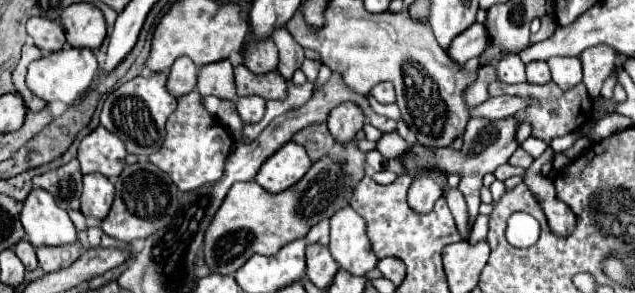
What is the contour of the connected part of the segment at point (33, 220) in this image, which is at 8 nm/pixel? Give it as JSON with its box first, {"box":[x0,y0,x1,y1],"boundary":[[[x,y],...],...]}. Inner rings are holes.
{"box":[20,188,78,246],"boundary":[[[34,188],[20,212],[22,226],[28,234],[28,240],[38,246],[64,246],[74,244],[78,240],[78,232],[68,218],[66,210],[62,210],[50,192]]]}

